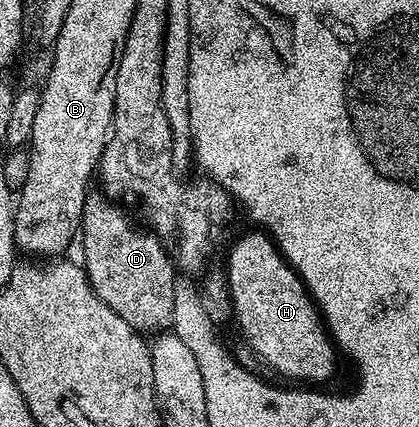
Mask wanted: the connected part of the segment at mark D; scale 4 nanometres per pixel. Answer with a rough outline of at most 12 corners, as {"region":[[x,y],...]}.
{"region":[[88,193],[81,265],[140,332],[171,325],[177,266],[118,201]]}

